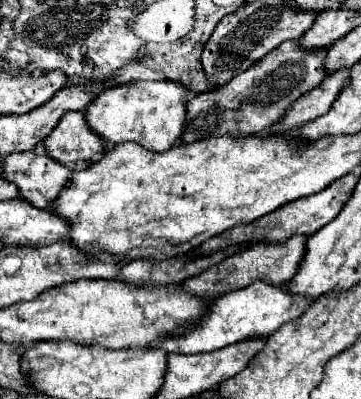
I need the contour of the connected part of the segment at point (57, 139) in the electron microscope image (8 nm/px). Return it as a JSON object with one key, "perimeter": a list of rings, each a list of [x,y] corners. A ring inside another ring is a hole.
{"perimeter":[[[68,111],[44,139],[48,155],[60,163],[74,163],[78,159],[94,159],[94,153],[104,153],[104,141],[84,123],[82,111]]]}

